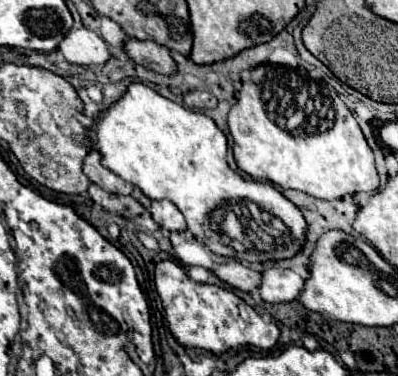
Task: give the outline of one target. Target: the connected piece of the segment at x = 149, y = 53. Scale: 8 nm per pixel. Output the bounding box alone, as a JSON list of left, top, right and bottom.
[125,38,175,76]

